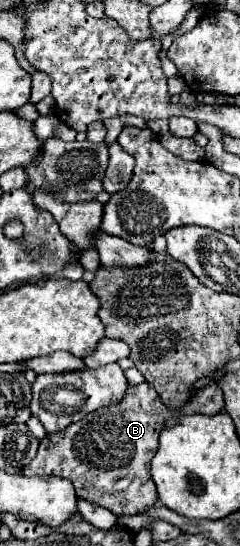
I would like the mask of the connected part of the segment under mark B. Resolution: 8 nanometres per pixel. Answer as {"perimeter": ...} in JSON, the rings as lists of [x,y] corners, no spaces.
{"perimeter":[[[142,383],[142,385],[136,385],[136,387],[128,385],[126,395],[120,401],[120,405],[110,405],[110,407],[98,409],[96,413],[90,413],[88,417],[84,417],[84,421],[80,421],[76,425],[70,425],[68,429],[64,429],[60,433],[46,435],[40,441],[36,459],[22,473],[26,477],[50,477],[50,475],[64,477],[64,479],[72,481],[72,485],[76,487],[78,499],[96,503],[96,505],[112,511],[116,517],[146,513],[158,501],[156,485],[154,485],[154,481],[150,477],[150,461],[158,451],[158,435],[160,435],[164,423],[168,419],[172,419],[172,417],[192,415],[192,413],[216,415],[222,409],[224,409],[224,395],[220,393],[220,387],[216,383],[210,383],[210,385],[202,387],[200,391],[196,391],[190,397],[190,401],[178,411],[172,411],[170,407],[166,407],[152,385],[148,385],[148,383]]]}

